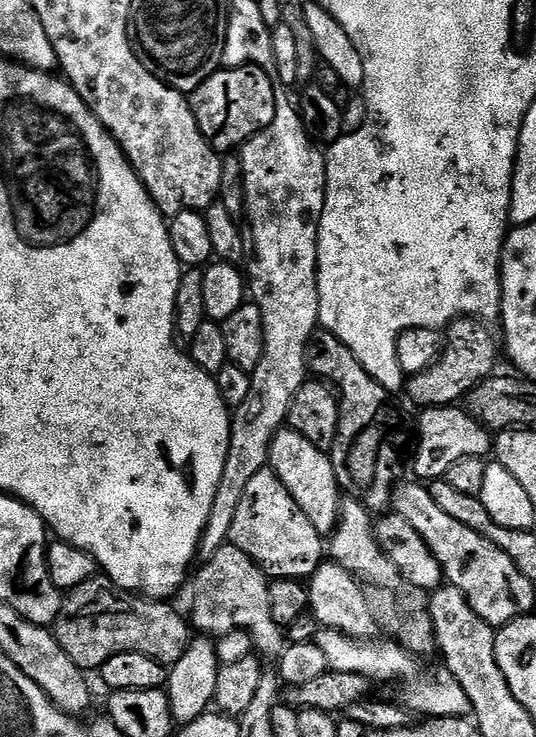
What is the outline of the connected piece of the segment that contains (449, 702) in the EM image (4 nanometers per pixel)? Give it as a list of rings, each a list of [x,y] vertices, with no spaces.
[[[332,628],[317,629],[314,643],[318,645],[326,656],[328,667],[333,672],[362,674],[369,681],[397,680],[404,691],[403,703],[412,714],[424,718],[433,716],[472,716],[472,703],[466,698],[466,690],[458,686],[458,682],[446,670],[441,676],[435,676],[423,668],[421,661],[403,646],[395,648],[392,644],[378,644],[379,642],[364,642],[348,637]]]

